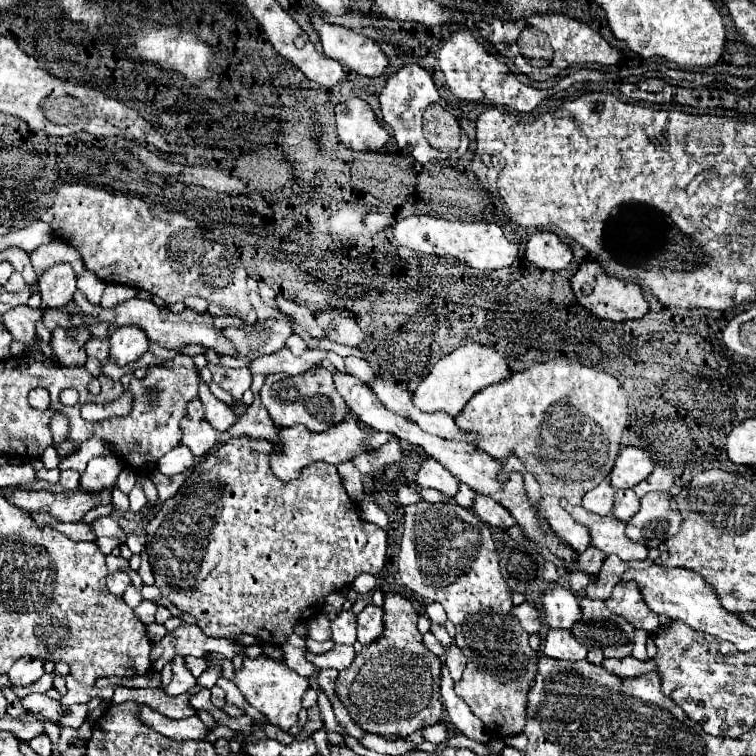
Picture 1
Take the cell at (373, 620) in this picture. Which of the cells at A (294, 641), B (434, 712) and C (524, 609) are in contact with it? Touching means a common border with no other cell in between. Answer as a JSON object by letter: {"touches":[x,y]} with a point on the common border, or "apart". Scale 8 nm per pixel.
{"A":"apart","B":{"touches":[383,628]},"C":"apart"}

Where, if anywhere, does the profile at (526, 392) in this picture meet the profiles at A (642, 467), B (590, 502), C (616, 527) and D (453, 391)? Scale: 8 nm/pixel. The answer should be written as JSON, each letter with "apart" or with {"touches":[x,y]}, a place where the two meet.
{"A":{"touches":[612,465]},"B":{"touches":[591,488]},"C":{"touches":[573,518]},"D":{"touches":[477,392]}}

